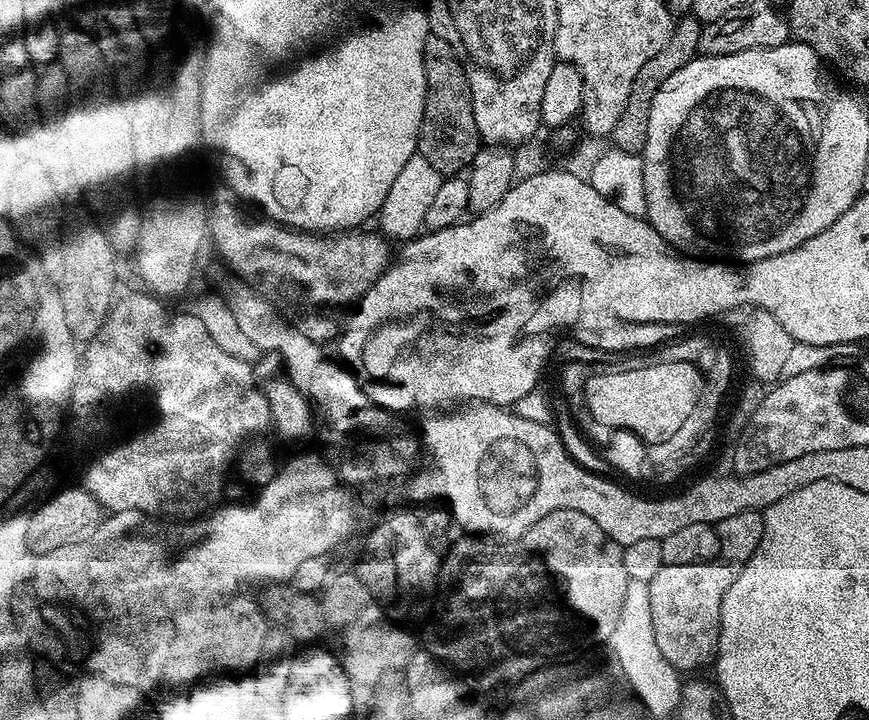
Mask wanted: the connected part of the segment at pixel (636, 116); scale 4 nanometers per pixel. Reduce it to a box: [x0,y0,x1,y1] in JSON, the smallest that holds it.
[610,15,701,153]

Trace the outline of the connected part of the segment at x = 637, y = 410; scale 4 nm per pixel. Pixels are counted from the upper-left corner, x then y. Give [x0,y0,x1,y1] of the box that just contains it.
[585,359,703,446]

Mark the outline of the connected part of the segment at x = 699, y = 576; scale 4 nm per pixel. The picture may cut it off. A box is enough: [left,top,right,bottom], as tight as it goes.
[646,563,737,673]

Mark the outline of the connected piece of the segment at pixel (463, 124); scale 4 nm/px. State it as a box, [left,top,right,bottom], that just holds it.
[416,34,482,174]

